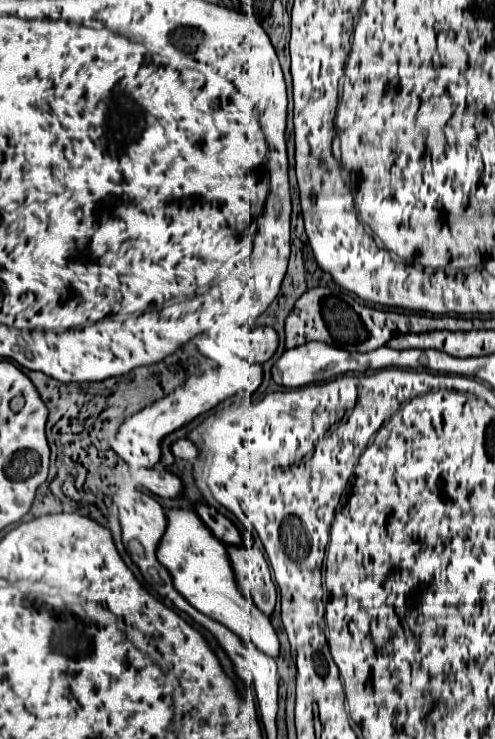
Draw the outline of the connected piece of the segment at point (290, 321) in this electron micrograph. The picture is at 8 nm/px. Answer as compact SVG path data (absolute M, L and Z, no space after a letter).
M313 288L297 300L293 312L285 322L285 346L297 348L305 342L317 340L347 352L369 352L379 346L385 346L389 338L395 338L399 334L429 332L439 326L437 320L441 318L405 316L393 310L371 308L371 306L359 304L355 296L351 296L349 292L343 292L341 288Z

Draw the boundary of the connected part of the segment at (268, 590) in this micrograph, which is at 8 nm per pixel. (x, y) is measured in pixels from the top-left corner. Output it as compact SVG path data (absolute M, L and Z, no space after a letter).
M227 546L227 550L243 592L253 598L253 602L261 612L271 616L275 610L277 588L271 580L269 564L263 552L257 548L237 548L237 546Z

